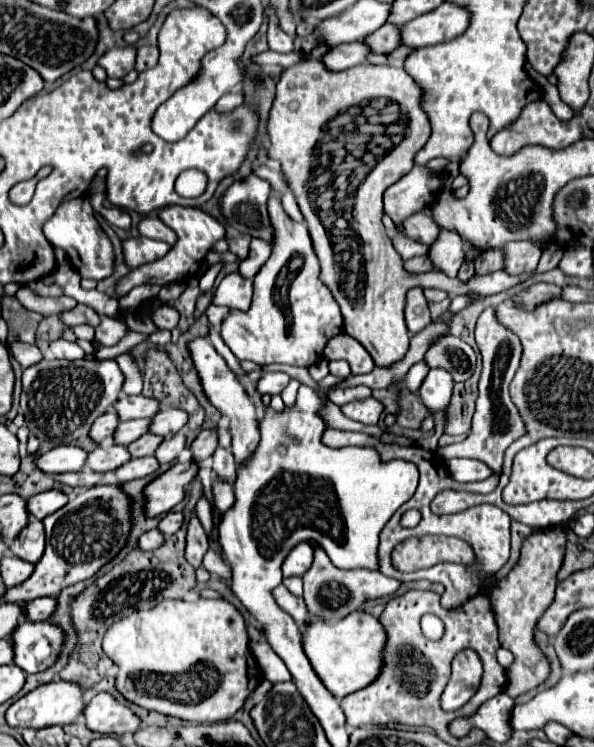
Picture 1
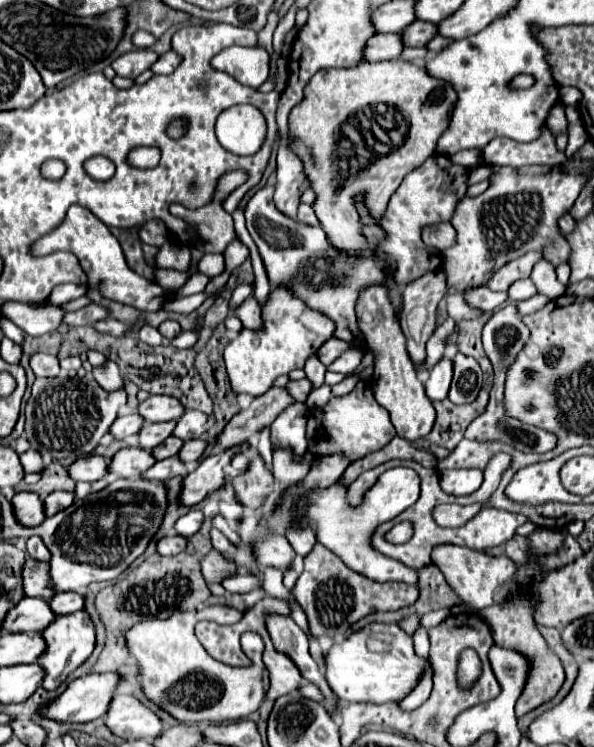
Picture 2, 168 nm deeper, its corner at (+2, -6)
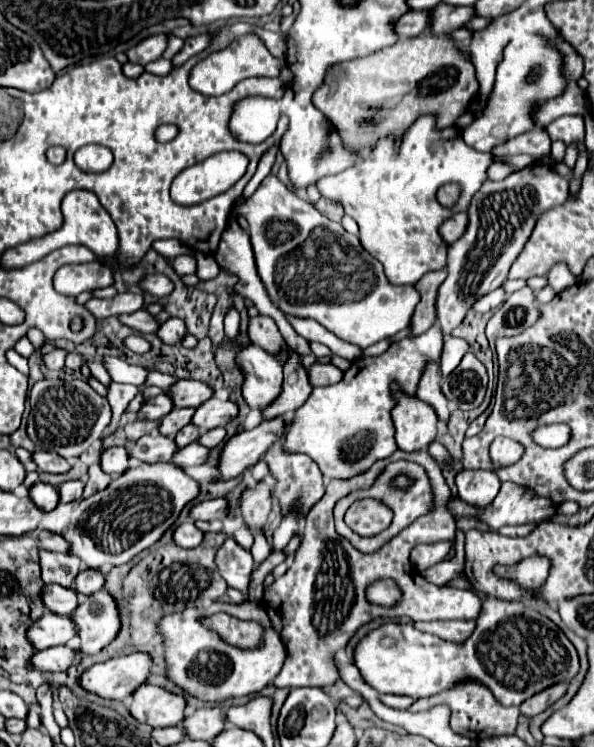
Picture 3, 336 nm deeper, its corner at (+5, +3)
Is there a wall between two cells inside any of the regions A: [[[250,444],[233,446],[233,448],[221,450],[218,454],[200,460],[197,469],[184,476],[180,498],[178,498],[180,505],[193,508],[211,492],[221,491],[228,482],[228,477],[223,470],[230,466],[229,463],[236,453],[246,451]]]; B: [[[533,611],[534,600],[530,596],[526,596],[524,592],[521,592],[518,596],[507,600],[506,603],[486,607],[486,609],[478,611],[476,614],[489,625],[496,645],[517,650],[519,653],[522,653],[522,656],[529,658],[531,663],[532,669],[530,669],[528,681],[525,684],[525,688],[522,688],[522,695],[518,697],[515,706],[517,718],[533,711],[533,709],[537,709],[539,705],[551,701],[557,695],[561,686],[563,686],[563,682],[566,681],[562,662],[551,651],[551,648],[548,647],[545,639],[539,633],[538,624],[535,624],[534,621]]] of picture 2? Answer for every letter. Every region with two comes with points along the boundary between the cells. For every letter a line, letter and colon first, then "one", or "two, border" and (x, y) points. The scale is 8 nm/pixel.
A: one
B: one

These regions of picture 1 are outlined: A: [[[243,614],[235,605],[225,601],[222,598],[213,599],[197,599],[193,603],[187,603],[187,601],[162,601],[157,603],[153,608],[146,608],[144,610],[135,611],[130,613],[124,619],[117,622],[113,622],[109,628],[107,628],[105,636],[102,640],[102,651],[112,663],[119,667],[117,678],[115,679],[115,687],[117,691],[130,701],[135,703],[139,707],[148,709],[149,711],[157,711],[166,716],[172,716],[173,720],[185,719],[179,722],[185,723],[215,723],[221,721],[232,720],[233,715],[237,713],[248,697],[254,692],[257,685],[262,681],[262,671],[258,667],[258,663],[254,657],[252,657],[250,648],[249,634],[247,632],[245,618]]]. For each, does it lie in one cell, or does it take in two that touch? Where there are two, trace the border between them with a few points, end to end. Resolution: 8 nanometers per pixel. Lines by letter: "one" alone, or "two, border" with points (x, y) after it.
A: one

